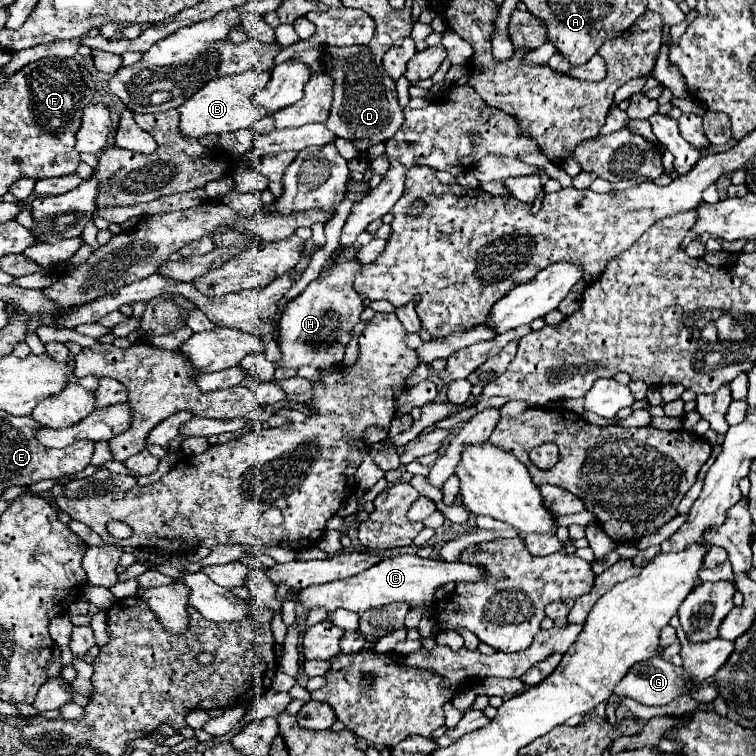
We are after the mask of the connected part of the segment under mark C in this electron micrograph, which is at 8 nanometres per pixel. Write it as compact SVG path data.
M402 554L394 558L384 558L376 566L344 580L328 582L328 584L316 584L312 588L304 588L304 592L298 592L298 600L304 606L304 610L326 610L328 614L344 608L350 612L364 612L368 608L376 608L390 602L408 602L410 606L416 604L432 604L434 592L438 586L446 582L478 582L484 580L484 570L478 566L470 566L464 562L444 562L444 560L432 560L432 558L420 558L412 554Z

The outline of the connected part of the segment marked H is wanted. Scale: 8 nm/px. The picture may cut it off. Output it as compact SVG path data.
M358 260L332 262L328 274L322 280L314 280L308 288L296 296L284 310L280 320L280 350L282 360L278 366L300 368L336 368L344 358L344 348L350 340L350 330L358 324L360 312L364 310L362 298L352 288L354 274L360 270Z

